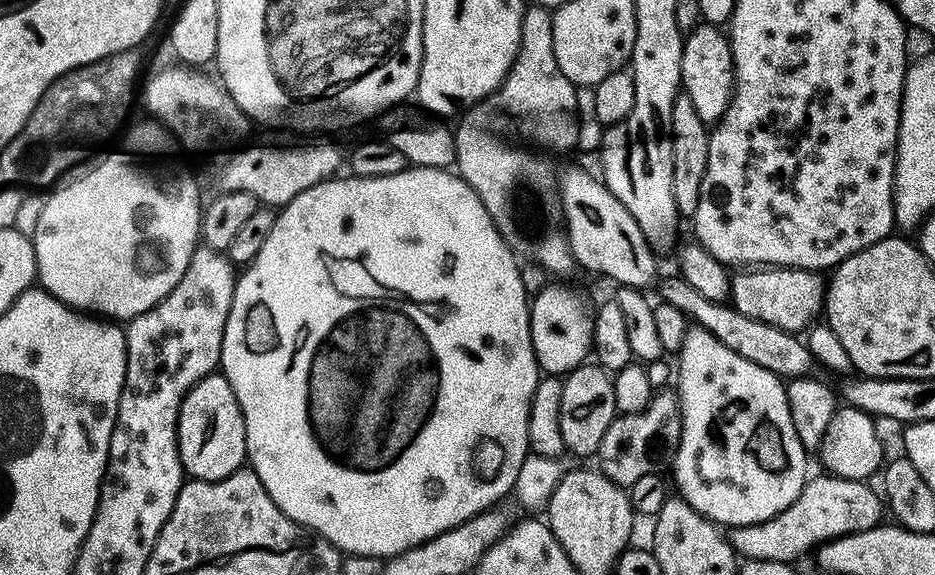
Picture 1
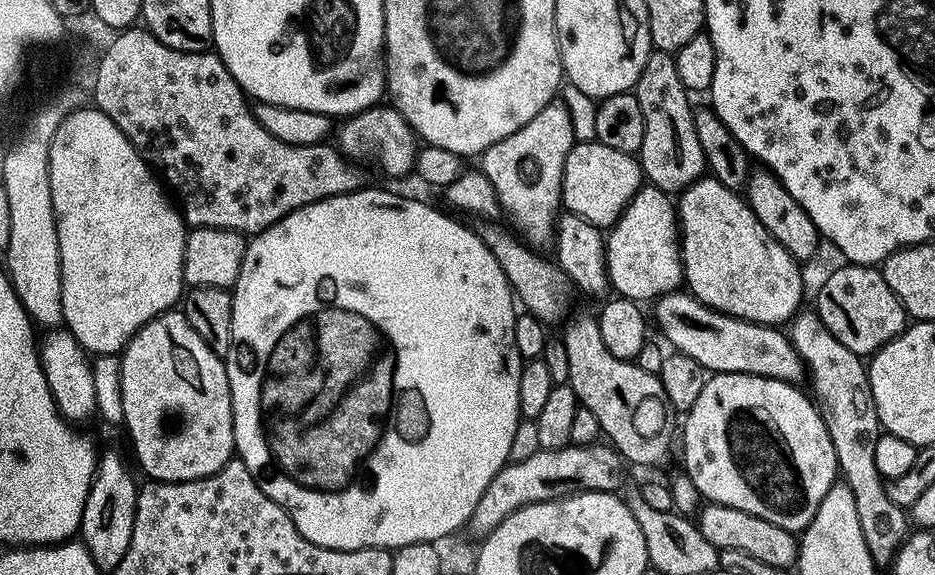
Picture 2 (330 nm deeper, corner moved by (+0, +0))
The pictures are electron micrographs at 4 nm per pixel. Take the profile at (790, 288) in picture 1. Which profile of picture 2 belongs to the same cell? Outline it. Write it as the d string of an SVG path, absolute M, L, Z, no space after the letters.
M641 186L624 212L611 225L604 245L608 263L608 283L617 297L637 302L655 301L669 292L677 291L684 279L684 266L680 262L680 241L678 239L677 205L673 197L651 186Z

